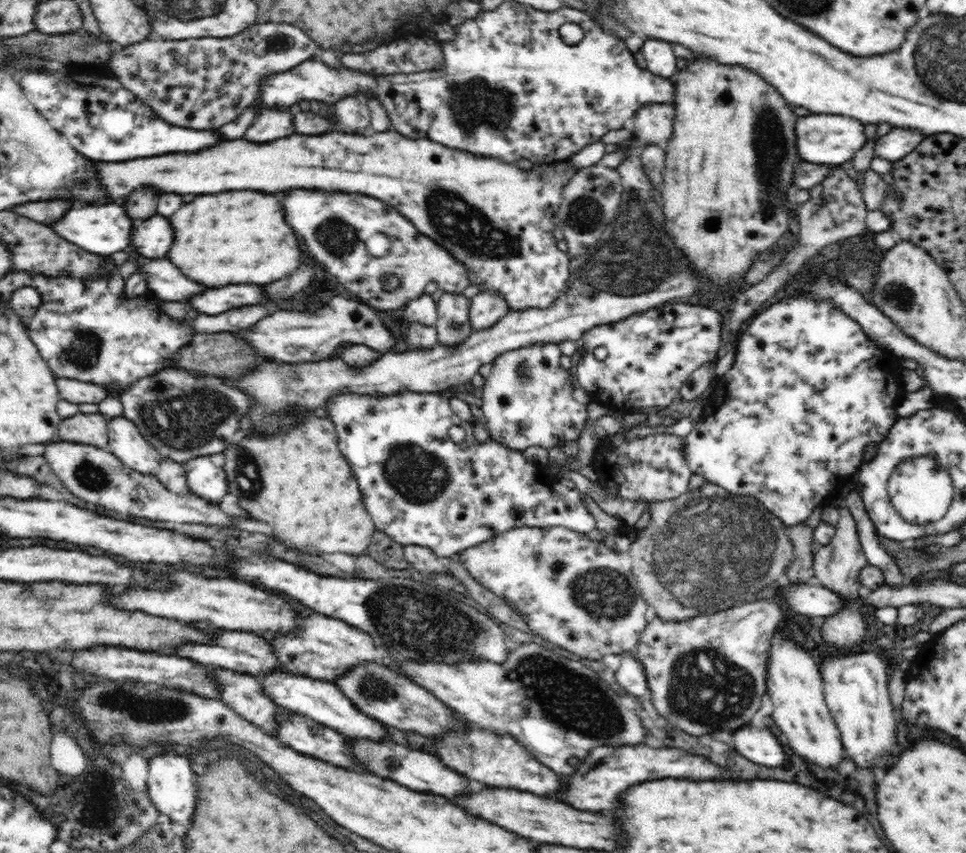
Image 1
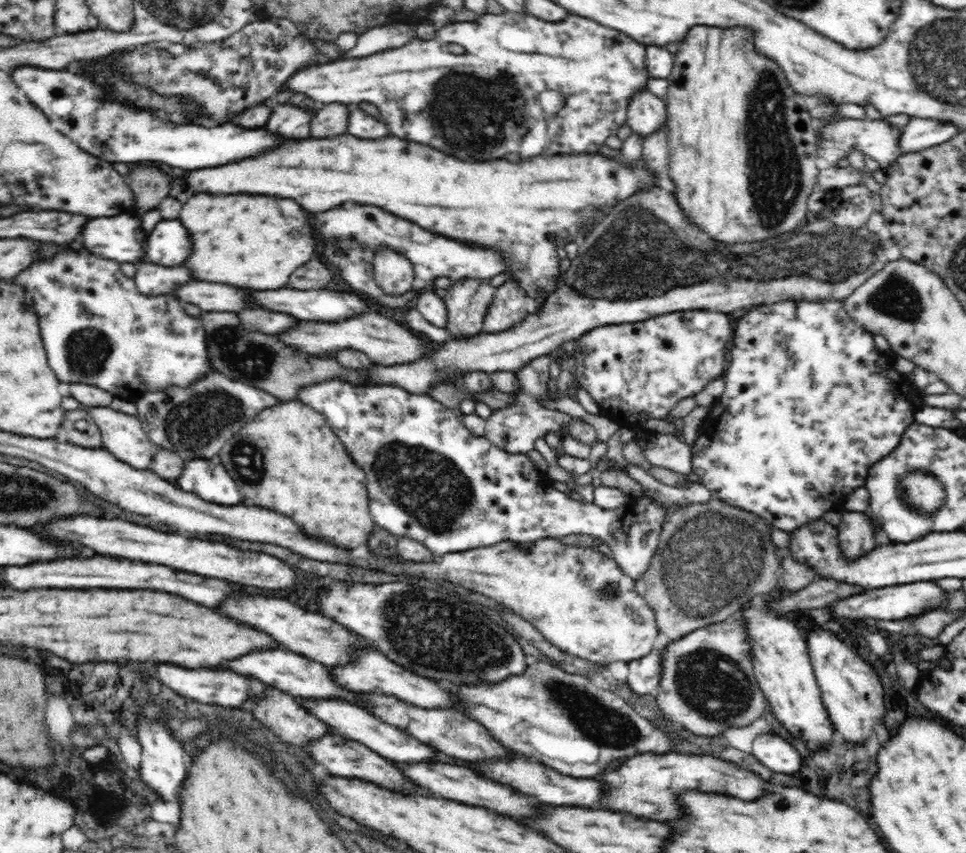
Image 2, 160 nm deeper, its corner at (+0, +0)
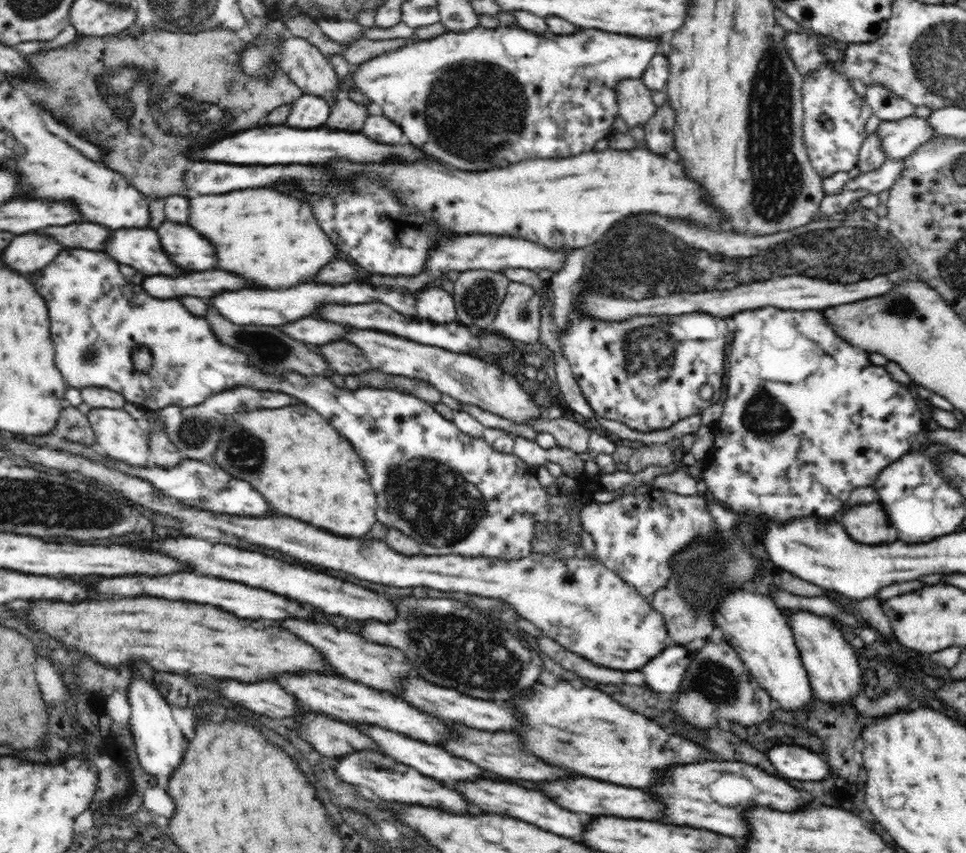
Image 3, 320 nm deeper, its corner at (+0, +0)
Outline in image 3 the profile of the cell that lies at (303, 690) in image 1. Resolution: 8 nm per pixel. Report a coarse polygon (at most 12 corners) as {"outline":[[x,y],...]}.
{"outline":[[352,724],[380,752],[444,784],[484,778],[469,760],[403,734]]}

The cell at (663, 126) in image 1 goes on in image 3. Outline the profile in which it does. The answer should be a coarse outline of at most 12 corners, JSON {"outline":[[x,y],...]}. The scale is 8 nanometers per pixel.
{"outline":[[641,79],[617,82],[628,127],[644,126],[658,106]]}

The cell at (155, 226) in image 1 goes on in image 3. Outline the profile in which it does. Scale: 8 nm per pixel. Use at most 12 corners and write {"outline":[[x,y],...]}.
{"outline":[[166,220],[155,231],[178,266],[216,270],[214,246],[192,226]]}

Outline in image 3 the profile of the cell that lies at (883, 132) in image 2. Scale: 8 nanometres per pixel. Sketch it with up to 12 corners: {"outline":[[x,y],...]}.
{"outline":[[927,118],[882,121],[886,158],[905,159],[929,142]]}

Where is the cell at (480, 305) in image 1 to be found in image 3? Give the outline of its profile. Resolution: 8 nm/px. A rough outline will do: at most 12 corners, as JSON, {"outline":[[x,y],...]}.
{"outline":[[510,282],[491,328],[514,341],[540,338],[542,301]]}

